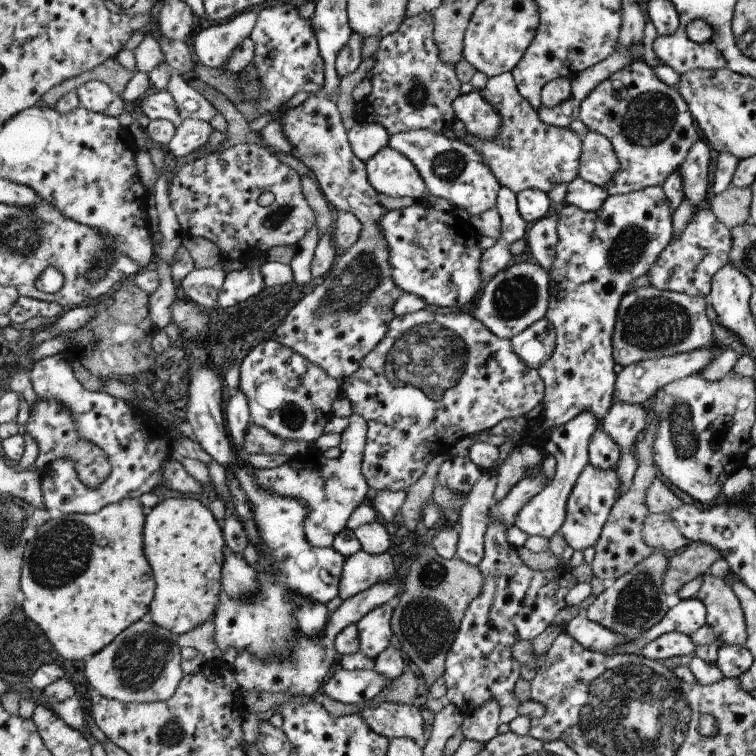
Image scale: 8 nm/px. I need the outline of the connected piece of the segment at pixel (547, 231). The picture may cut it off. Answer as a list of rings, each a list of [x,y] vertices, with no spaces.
[[[559,214],[545,216],[533,225],[525,239],[532,255],[547,272],[551,272],[557,255],[555,250],[559,244],[559,220]]]

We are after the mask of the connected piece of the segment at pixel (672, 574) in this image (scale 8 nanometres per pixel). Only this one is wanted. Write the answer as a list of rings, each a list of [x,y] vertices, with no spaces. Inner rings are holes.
[[[691,541],[679,552],[668,555],[667,568],[663,574],[662,592],[665,595],[677,594],[681,586],[696,577],[707,574],[711,564],[719,558],[721,557],[715,546]]]

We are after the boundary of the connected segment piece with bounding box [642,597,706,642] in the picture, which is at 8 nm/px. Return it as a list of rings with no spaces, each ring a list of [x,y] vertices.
[[[687,598],[680,600],[678,604],[675,604],[673,608],[668,609],[665,615],[658,624],[655,624],[650,630],[647,630],[642,636],[645,637],[643,642],[651,642],[655,638],[659,637],[661,634],[667,634],[667,632],[676,631],[680,634],[691,636],[695,630],[703,627],[705,625],[705,606],[703,602],[699,602],[697,598]]]

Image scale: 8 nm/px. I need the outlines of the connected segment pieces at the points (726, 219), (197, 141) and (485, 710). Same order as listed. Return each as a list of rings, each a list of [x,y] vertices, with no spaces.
[[[731,185],[706,201],[715,219],[729,230],[745,223],[749,217],[750,203],[751,192],[749,187],[735,188]]]
[[[193,118],[182,120],[177,128],[174,140],[171,140],[167,149],[178,158],[201,150],[214,131],[209,122]]]
[[[487,700],[486,704],[465,718],[462,733],[466,739],[485,746],[498,736],[501,716],[501,704],[497,700]]]

